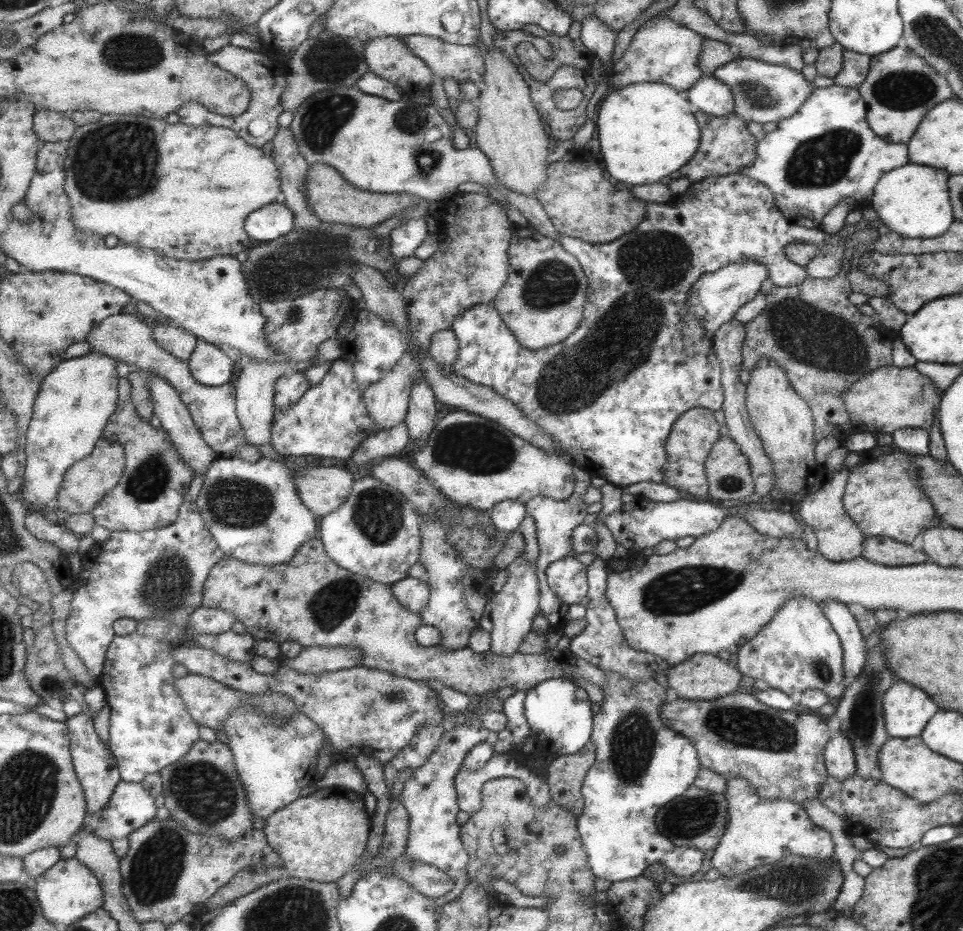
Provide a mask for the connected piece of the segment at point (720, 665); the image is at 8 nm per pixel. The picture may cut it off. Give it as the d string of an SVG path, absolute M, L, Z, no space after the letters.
M696 654L686 658L685 661L673 665L667 671L668 686L674 688L678 698L684 699L714 699L737 691L741 672L737 672L737 666L729 664L729 661L720 659L712 654Z

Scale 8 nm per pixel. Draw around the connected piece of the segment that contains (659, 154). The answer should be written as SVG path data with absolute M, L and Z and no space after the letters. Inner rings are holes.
M637 82L621 90L610 89L597 106L601 160L611 178L619 182L633 186L659 182L663 176L679 170L697 153L701 134L694 117L696 106L667 84Z

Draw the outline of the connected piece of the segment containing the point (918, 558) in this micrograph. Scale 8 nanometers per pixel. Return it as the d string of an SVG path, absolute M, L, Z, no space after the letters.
M867 537L863 543L861 558L881 566L910 566L929 561L916 544L894 542L886 537Z

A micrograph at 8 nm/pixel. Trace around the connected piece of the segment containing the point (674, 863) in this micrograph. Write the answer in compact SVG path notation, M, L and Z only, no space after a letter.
M604 670L606 684L601 686L603 703L592 720L589 740L595 749L595 760L585 774L580 786L583 806L577 818L577 829L582 846L588 856L588 864L595 877L610 883L642 876L642 870L653 864L663 863L675 876L692 875L705 868L700 850L675 847L669 839L659 834L655 812L669 800L680 797L694 783L701 769L701 762L694 743L662 725L658 715L660 704L665 701L665 689L654 680L631 682L622 674Z

